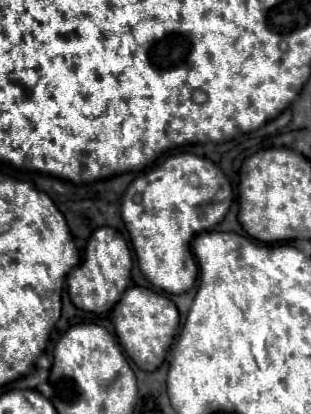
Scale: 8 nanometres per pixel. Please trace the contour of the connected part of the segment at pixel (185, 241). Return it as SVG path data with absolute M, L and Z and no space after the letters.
M192 153L170 155L164 163L148 169L144 175L134 179L124 193L122 201L122 219L130 233L132 249L144 277L158 289L166 293L186 293L194 287L198 265L190 251L190 239L196 233L208 231L216 227L228 213L232 205L232 185L222 173L218 165L214 165L206 157L198 157Z

